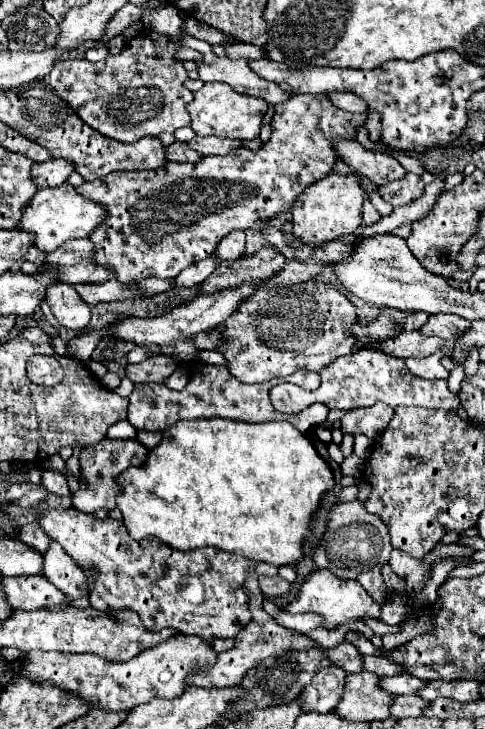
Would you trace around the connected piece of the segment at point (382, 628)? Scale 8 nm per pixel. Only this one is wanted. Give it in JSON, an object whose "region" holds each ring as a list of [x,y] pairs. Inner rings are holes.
{"region":[[[364,618],[364,624],[370,626],[372,632],[378,634],[378,636],[384,636],[384,634],[388,634],[388,632],[400,632],[400,626],[386,626],[384,622],[374,620],[374,618]]]}

